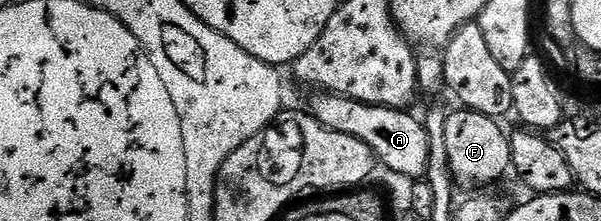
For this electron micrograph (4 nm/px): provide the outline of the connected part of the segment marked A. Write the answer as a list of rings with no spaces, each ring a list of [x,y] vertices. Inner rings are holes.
[[[322,90],[314,93],[311,100],[310,115],[329,130],[349,134],[375,152],[375,159],[380,165],[388,167],[391,172],[412,178],[423,178],[427,175],[429,162],[430,138],[427,136],[424,121],[418,116],[410,116],[410,111],[401,108],[386,108],[376,104],[357,102],[353,98],[338,96]]]

